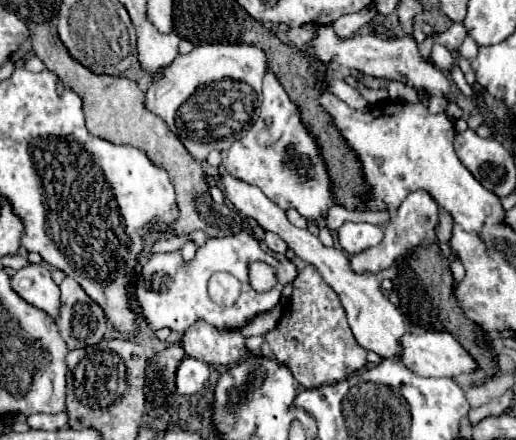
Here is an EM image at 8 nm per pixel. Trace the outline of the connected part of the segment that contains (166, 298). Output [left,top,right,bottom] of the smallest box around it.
[135,230,297,332]

